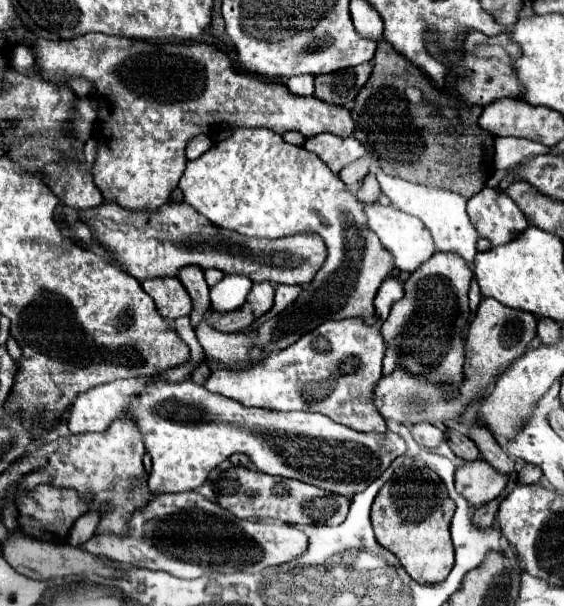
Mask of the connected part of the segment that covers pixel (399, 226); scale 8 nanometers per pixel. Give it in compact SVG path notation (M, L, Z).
M378 203L376 205L364 205L364 211L368 217L368 229L372 229L380 237L384 247L394 255L396 269L412 273L414 269L418 269L424 261L428 261L434 255L436 247L434 247L432 235L428 233L426 225L418 217L408 215L404 211L398 211L396 207L384 207Z

